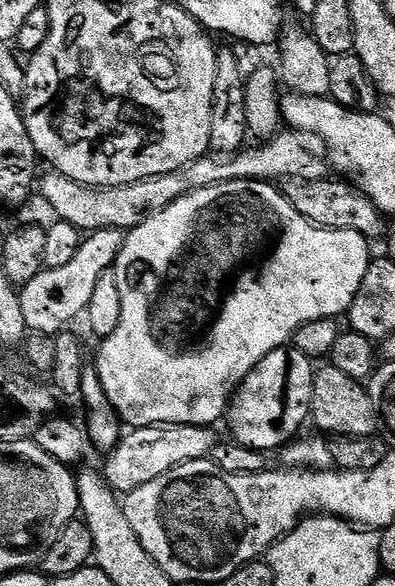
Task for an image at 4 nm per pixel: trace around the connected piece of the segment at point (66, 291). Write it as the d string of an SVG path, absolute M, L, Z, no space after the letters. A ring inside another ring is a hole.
M122 230L95 231L82 240L79 251L64 267L44 268L39 275L35 275L35 279L31 279L31 283L20 286L19 294L28 332L56 335L68 330L72 326L69 324L76 317L80 318L87 303L91 303L91 294L99 284L99 275L117 264L117 256L124 242L125 233Z

